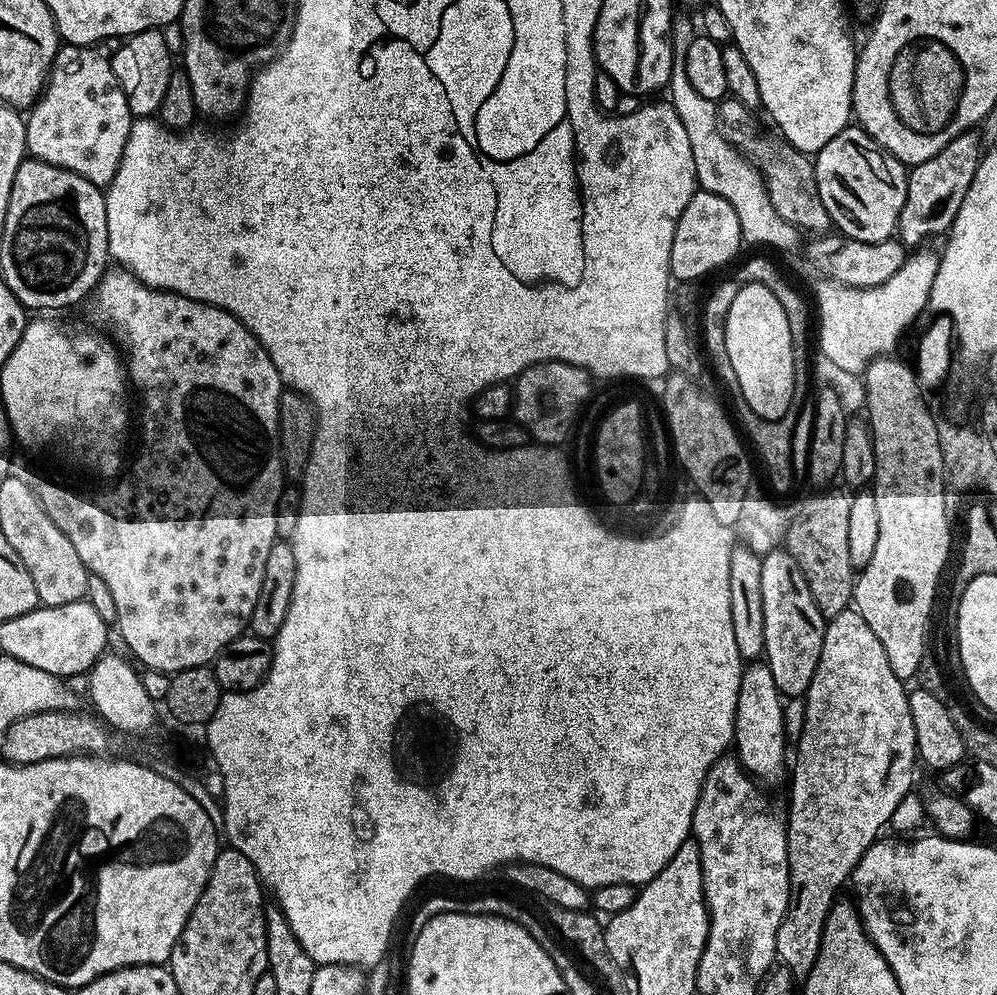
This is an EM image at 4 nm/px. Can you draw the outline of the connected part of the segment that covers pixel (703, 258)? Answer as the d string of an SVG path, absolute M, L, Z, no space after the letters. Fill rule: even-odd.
M698 190L686 202L686 210L682 210L682 218L678 218L678 226L674 230L674 242L670 246L670 266L668 267L673 281L703 281L703 276L711 274L715 268L728 264L742 249L742 237L738 226L738 214L734 214L734 206L726 202L726 198L718 198L718 194Z

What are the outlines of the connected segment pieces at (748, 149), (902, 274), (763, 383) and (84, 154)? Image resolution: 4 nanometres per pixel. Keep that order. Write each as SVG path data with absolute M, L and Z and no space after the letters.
M725 98L716 104L716 121L722 138L726 138L726 142L734 146L740 155L756 165L756 169L764 177L764 185L770 194L774 210L778 210L778 214L782 214L786 222L796 225L797 229L805 233L806 231L816 232L812 234L827 233L833 227L833 222L830 214L826 214L826 206L822 206L822 194L818 194L813 161L787 140L777 138L775 135L763 136L756 115L755 111L742 102L731 98Z
M924 250L913 251L916 253L913 256L911 253L905 259L902 270L898 270L894 278L886 278L886 282L873 288L851 288L839 284L837 280L827 278L819 281L821 284L816 288L814 308L815 311L816 308L820 311L820 352L838 371L862 374L867 370L871 360L895 353L896 343L903 338L904 331L923 314L924 308L926 312L929 307L930 290L934 286L934 274L938 274L940 257L935 251L933 253L920 251Z
M761 284L739 285L725 322L726 351L738 380L739 399L758 418L780 420L790 410L794 398L794 350L790 338L790 322L782 302L774 298L774 290Z
M105 40L91 46L64 44L57 48L46 83L24 122L24 147L31 159L50 162L74 174L82 174L82 178L101 186L106 186L114 178L134 119L130 106L126 106L126 94L122 94L122 86L116 81L112 69L112 53L117 47L116 40Z

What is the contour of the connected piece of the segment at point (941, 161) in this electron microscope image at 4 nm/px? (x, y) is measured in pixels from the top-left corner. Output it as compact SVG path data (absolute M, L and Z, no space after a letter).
M975 131L964 132L954 138L954 142L942 146L942 150L934 154L934 158L926 158L926 162L915 165L909 171L906 202L896 223L901 244L920 246L927 236L936 236L939 232L940 235L947 233L962 206L962 198L966 198L966 190L970 190L970 182L974 182L981 155L981 137Z

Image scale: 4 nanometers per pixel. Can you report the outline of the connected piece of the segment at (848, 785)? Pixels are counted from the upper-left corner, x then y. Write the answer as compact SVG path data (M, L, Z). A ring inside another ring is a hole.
M845 610L837 616L831 617L827 621L824 630L824 641L822 642L822 654L818 658L818 666L814 670L814 678L810 682L808 691L803 697L804 703L804 729L800 732L800 745L796 748L796 765L791 765L790 780L792 776L792 797L786 803L786 819L788 821L788 877L790 878L790 898L788 899L788 909L778 926L778 938L776 939L776 955L779 963L783 967L791 970L793 977L803 978L810 974L814 962L818 958L818 950L822 942L822 930L826 922L826 914L837 903L840 887L849 883L854 869L866 854L866 850L871 844L875 844L880 832L889 827L889 820L894 810L897 809L902 798L913 791L912 771L918 765L918 753L916 750L916 735L914 734L914 718L910 714L910 702L908 701L909 689L905 681L890 670L890 661L886 658L886 650L882 650L882 642L866 626L866 618L858 614L855 610Z

